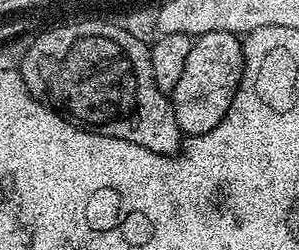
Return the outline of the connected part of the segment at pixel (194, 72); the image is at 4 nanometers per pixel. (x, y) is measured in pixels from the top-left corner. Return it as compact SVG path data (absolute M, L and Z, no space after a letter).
M209 31L192 40L189 59L185 59L185 71L181 71L177 87L169 94L179 129L184 135L200 137L205 135L205 131L213 131L213 127L225 119L233 103L233 95L237 95L242 74L243 42L236 34Z

